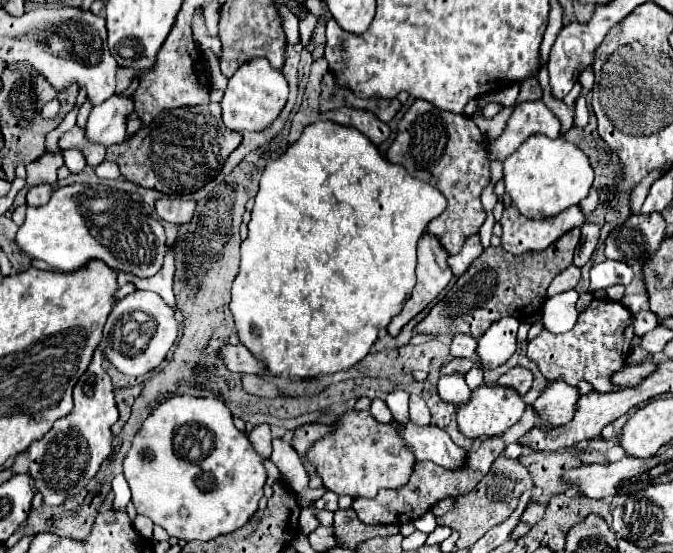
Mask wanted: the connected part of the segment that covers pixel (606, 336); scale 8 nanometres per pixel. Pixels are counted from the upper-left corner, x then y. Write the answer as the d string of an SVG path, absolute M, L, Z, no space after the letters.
M592 299L568 333L552 335L542 331L534 341L528 343L526 355L538 365L546 379L562 377L564 381L574 381L574 385L584 379L599 393L614 392L618 387L610 381L610 377L626 367L624 359L628 357L632 337L632 313L622 303L612 299Z

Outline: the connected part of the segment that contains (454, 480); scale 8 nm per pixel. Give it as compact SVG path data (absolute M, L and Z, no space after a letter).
M500 437L484 439L476 451L468 453L470 463L466 463L466 471L446 471L444 467L438 467L438 465L434 465L430 461L418 461L414 465L410 481L402 489L398 489L398 491L378 491L378 495L372 497L372 499L358 497L358 499L352 501L352 509L356 511L358 519L368 523L368 525L410 523L410 521L418 519L420 515L424 515L426 511L430 511L438 501L442 501L446 497L466 495L466 491L470 491L486 475L486 471L490 471L490 465L504 451L504 447L506 445L504 445L504 441Z

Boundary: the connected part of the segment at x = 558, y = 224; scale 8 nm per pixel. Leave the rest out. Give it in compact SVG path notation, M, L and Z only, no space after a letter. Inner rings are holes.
M510 205L500 219L500 245L510 253L544 251L566 231L584 225L584 221L586 217L580 207L570 207L570 211L562 211L562 215L556 215L554 219L526 219L514 205Z

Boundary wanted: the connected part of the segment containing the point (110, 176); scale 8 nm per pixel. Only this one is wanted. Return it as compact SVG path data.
M104 161L96 167L96 175L100 179L106 179L106 181L114 181L114 179L120 179L120 169L116 163L110 163L110 161Z

